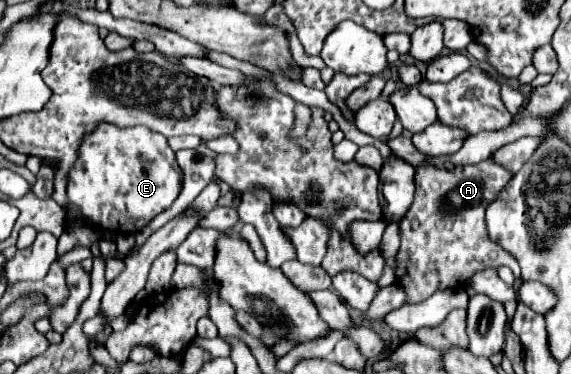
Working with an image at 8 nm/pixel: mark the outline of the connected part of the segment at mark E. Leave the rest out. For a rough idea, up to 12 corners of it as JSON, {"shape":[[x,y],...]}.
{"shape":[[100,124],[68,200],[103,231],[136,234],[172,206],[166,138]]}

